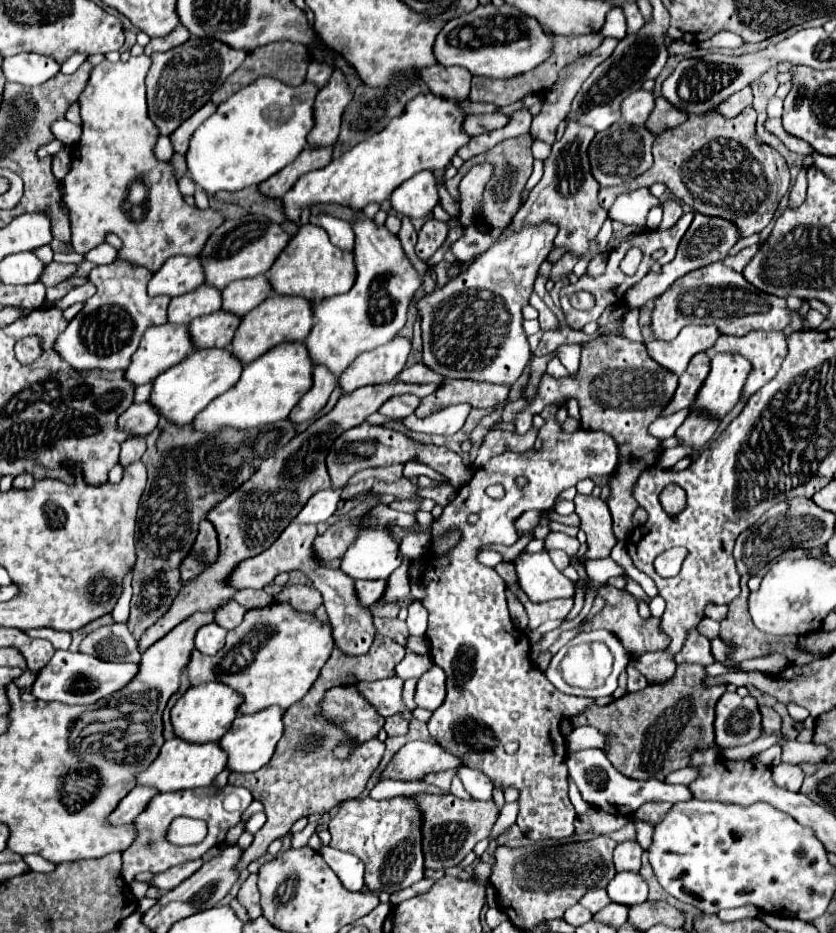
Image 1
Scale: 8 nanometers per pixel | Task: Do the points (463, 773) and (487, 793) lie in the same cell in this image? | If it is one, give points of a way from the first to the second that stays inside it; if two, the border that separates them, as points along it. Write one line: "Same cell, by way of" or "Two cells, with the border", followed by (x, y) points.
Same cell, by way of (474, 785)

